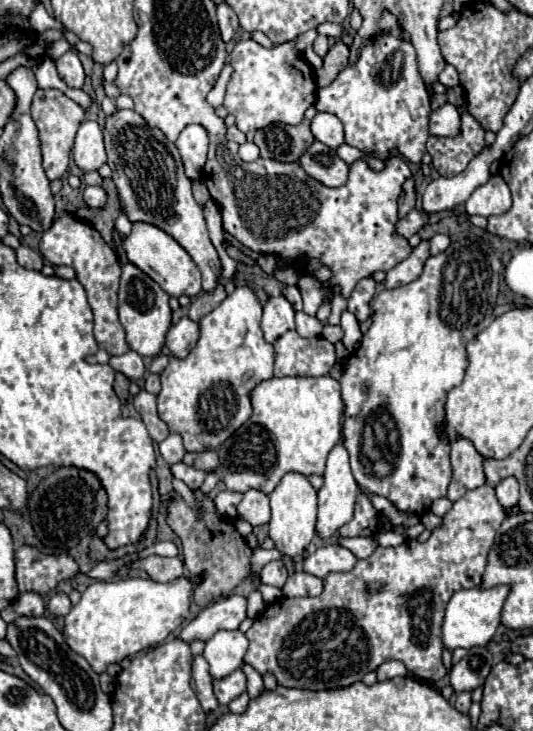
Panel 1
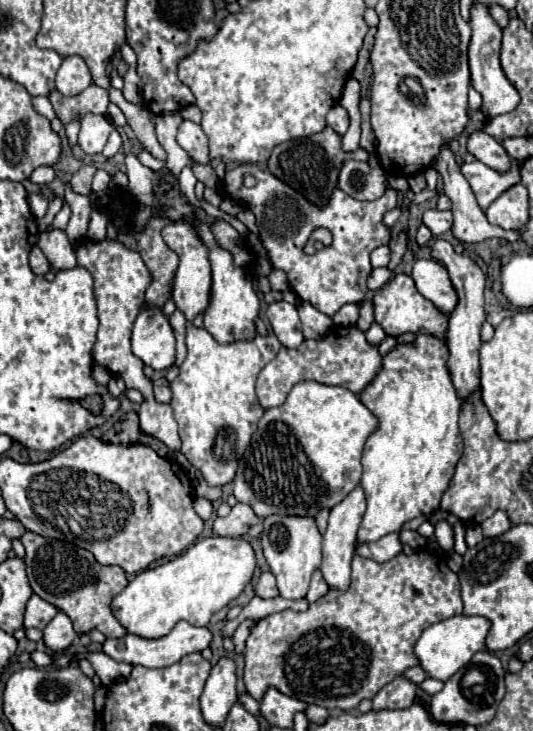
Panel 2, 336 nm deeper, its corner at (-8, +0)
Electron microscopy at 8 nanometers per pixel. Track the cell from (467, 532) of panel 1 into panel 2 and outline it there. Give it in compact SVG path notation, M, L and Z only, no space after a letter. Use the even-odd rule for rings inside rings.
M424 549L412 555L398 553L386 563L376 563L356 555L352 559L352 581L346 591L330 589L302 613L286 609L272 613L254 625L244 649L246 689L254 699L262 699L266 687L272 685L288 697L326 707L328 711L336 707L342 711L354 711L362 699L372 699L392 679L418 665L414 645L424 629L440 619L460 613L460 581L458 575L446 567L442 555L432 555L432 551Z

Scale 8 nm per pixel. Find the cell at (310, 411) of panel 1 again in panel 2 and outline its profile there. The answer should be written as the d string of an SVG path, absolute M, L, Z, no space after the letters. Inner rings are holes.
M300 381L292 387L280 407L270 407L258 423L252 443L244 451L234 477L234 497L246 503L264 519L268 515L316 515L322 507L334 507L358 485L362 467L360 455L368 435L378 427L378 419L360 403L360 399L344 389L316 381Z

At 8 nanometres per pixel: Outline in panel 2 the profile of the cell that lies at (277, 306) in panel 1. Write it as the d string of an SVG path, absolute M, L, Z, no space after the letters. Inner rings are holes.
M276 301L276 303L270 303L268 305L268 311L266 311L266 317L272 325L272 331L274 335L278 337L278 341L284 345L284 347L298 347L304 337L302 337L302 331L300 331L300 319L298 319L298 311L294 305L286 303L286 301Z

